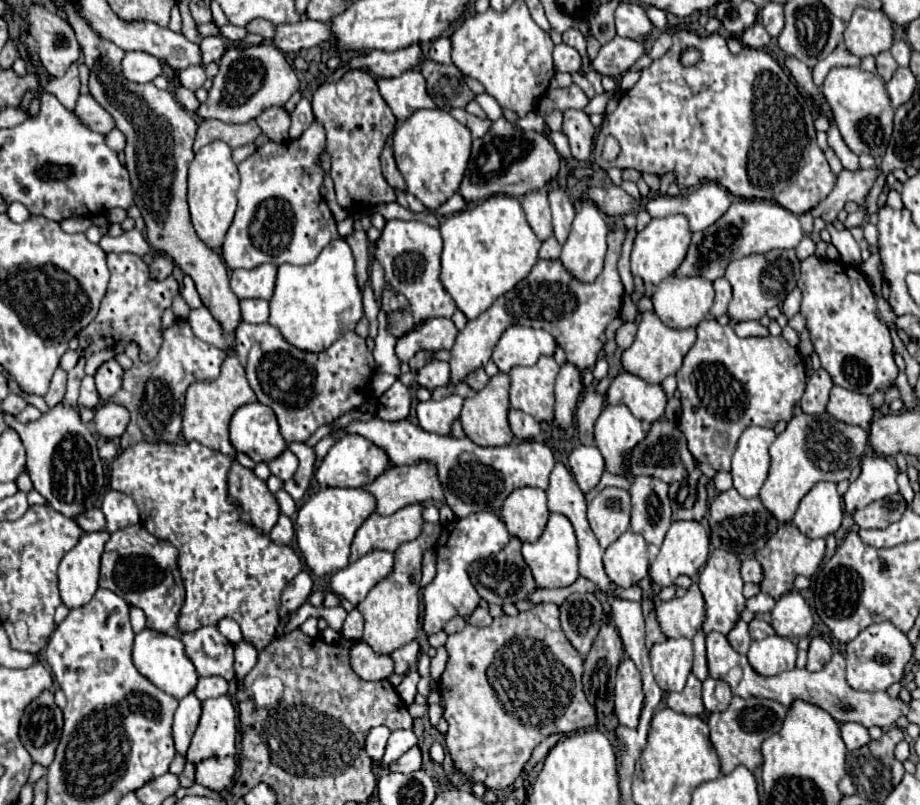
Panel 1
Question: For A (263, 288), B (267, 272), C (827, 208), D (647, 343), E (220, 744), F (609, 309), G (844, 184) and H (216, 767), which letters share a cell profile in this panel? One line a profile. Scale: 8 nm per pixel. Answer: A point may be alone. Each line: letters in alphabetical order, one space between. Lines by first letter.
A B
C G
D
E
F
H

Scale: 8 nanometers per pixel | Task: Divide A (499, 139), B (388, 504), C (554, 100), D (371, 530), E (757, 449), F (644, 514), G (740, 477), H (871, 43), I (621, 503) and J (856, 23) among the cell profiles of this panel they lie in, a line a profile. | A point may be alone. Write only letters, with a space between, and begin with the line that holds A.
A
B
C
D
E G
F
H J
I

